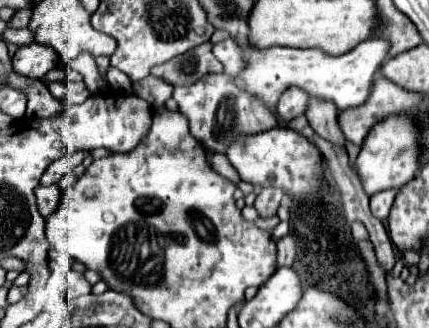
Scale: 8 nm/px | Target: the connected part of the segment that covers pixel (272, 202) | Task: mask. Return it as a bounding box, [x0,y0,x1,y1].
[255,187,283,217]

